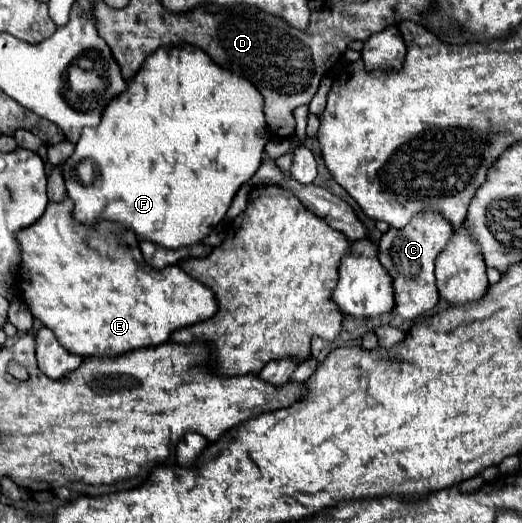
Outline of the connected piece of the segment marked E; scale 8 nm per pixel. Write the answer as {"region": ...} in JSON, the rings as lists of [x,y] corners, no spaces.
{"region":[[[64,197],[60,203],[48,203],[44,215],[28,229],[16,233],[16,239],[22,257],[18,281],[24,303],[36,319],[52,329],[64,349],[80,357],[122,355],[132,349],[166,343],[172,331],[206,321],[218,309],[214,293],[186,275],[178,265],[152,269],[144,263],[138,237],[132,229],[114,221],[98,221],[96,225],[76,223],[70,197]]]}

